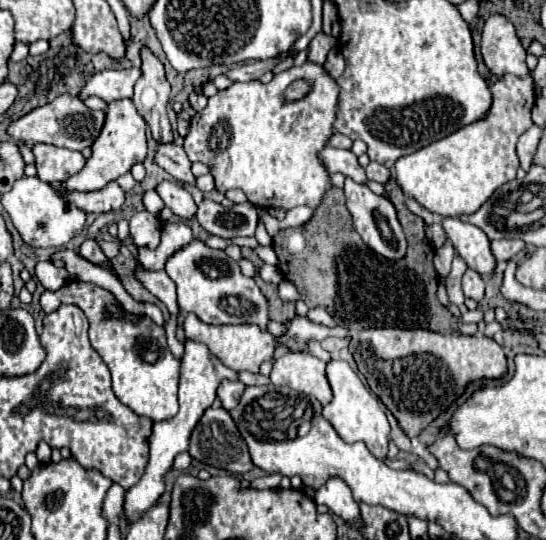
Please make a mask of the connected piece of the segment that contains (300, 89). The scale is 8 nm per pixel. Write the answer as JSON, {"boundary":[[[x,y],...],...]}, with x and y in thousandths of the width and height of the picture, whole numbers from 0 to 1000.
{"boundary":[[[542,148],[520,167],[520,185],[524,189],[542,189],[542,185],[557,181],[564,167],[568,167],[568,156],[560,156],[560,148]]]}

